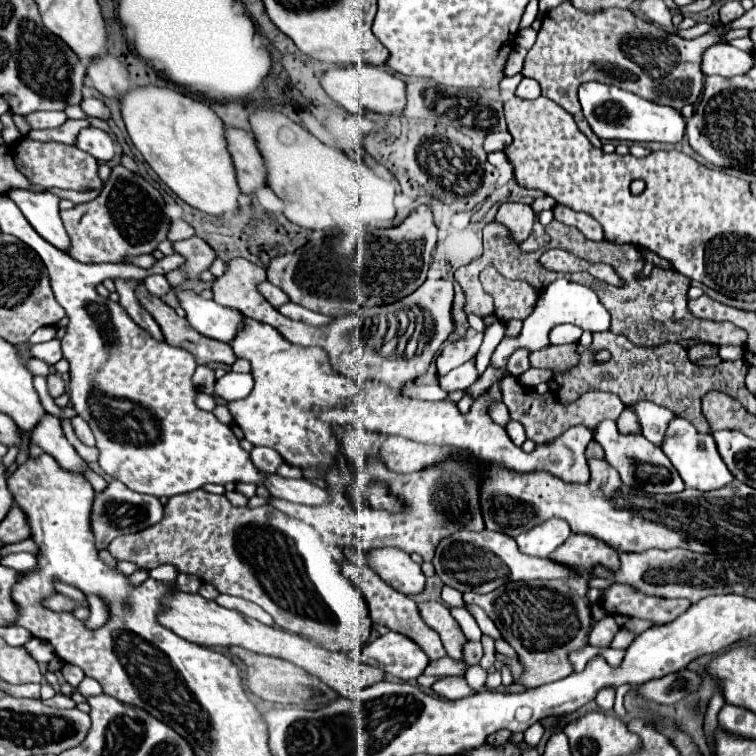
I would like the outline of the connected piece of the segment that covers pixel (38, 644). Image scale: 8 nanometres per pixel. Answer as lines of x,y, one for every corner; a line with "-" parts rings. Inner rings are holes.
32,638
32,640
27,642
24,647
27,652
40,664
47,664
50,660
56,657
53,646
38,638

